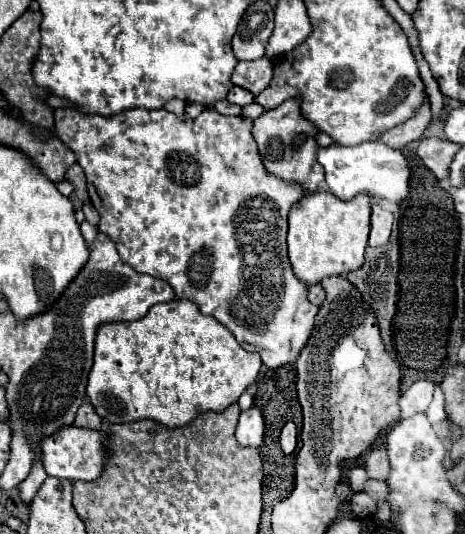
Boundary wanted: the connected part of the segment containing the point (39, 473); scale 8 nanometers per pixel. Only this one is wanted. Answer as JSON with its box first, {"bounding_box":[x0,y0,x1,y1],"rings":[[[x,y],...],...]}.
{"bounding_box":[18,465,48,503],"rings":[[[36,465],[32,471],[34,471],[34,473],[30,473],[30,475],[26,477],[26,481],[22,481],[22,483],[18,485],[18,491],[20,491],[20,499],[22,499],[22,503],[30,503],[30,501],[34,499],[34,495],[38,493],[40,485],[44,483],[44,479],[48,477],[42,465]]]}

